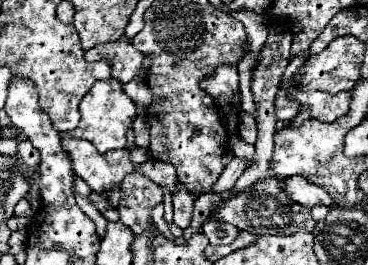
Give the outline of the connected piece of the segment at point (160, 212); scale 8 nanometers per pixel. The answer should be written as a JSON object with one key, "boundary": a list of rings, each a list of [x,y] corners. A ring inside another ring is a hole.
{"boundary":[[[160,203],[156,205],[151,211],[151,217],[154,221],[156,227],[158,228],[159,232],[166,237],[166,239],[174,239],[172,237],[172,233],[168,231],[168,225],[166,225],[166,221],[164,219],[164,205]]]}

